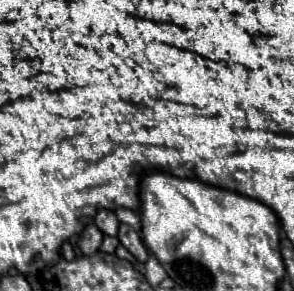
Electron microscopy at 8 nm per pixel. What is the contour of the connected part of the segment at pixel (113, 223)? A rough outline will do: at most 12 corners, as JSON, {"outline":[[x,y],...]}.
{"outline":[[114,211],[96,213],[94,223],[104,235],[116,235],[120,221]]}

